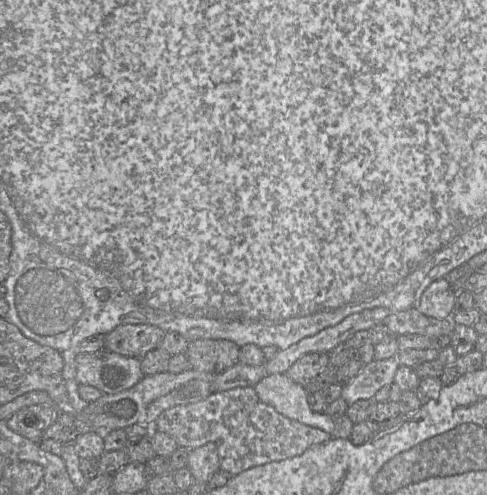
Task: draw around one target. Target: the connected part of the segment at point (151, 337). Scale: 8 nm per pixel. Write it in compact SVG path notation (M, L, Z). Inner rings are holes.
M124 324L104 336L104 348L128 357L142 358L159 347L166 332L150 324Z

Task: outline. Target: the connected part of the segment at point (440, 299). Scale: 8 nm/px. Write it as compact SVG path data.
M447 278L432 282L422 293L417 309L432 318L451 318L457 292Z

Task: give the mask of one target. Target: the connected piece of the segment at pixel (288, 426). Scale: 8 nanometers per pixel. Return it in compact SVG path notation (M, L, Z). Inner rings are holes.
M254 387L212 392L198 402L168 408L158 416L151 430L170 435L178 446L188 449L209 442L215 443L219 452L220 469L233 477L256 467L299 456L311 446L325 443L332 438L321 429L278 413L259 399Z

